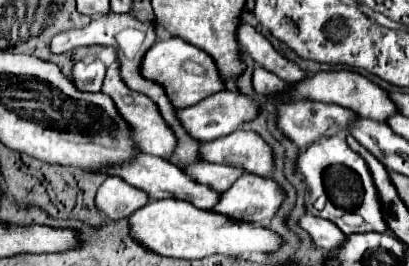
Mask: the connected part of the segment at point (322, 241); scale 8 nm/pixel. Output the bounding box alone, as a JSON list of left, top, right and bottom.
[299,214,345,250]

